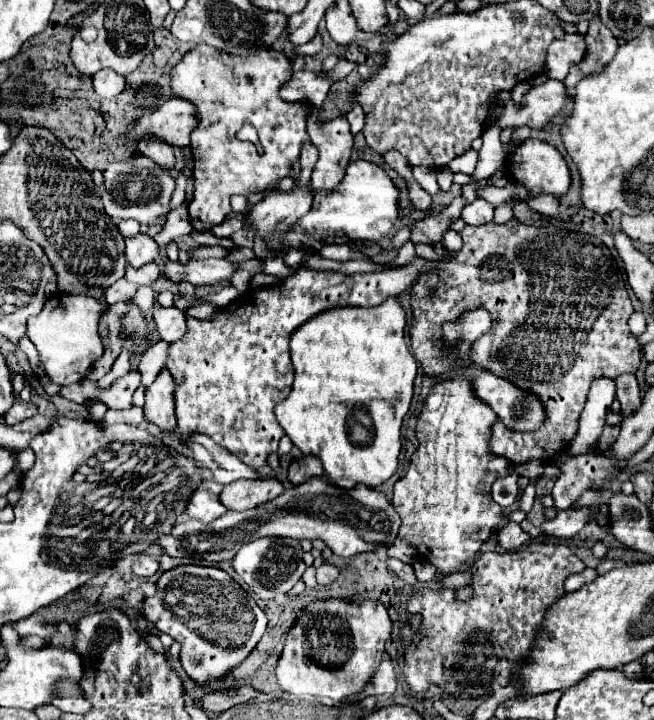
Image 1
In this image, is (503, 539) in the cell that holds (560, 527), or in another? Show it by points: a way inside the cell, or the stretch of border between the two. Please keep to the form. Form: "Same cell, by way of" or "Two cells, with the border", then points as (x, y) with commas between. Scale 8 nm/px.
Two cells, with the border (521, 524), (522, 529), (524, 531), (529, 532), (529, 534), (534, 538), (534, 540)

